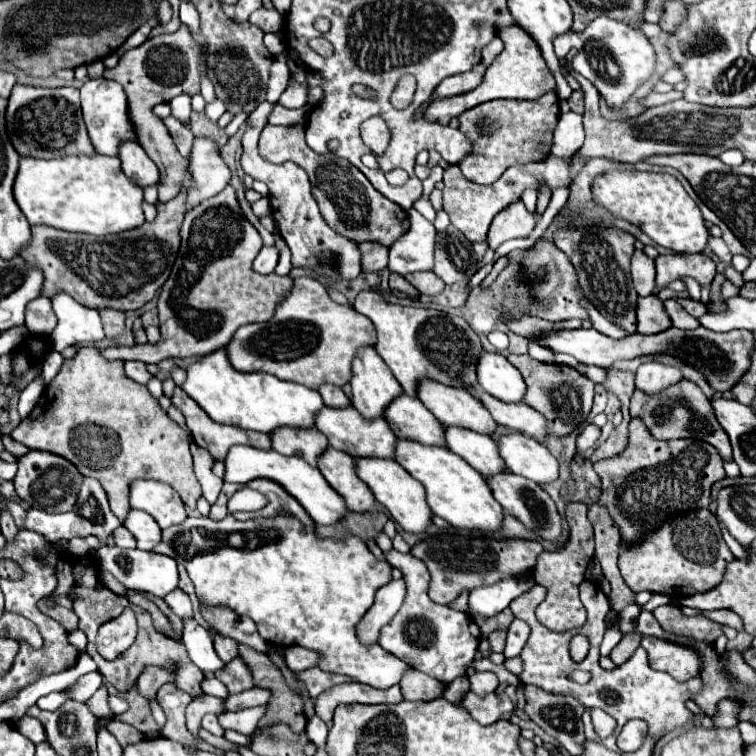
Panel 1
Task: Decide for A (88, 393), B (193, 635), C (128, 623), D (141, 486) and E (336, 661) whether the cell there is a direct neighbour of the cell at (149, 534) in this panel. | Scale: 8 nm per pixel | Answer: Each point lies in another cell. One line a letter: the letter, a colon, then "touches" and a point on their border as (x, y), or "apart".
A: touches (126, 515)
B: apart
C: apart
D: touches (150, 516)
E: touches (159, 542)

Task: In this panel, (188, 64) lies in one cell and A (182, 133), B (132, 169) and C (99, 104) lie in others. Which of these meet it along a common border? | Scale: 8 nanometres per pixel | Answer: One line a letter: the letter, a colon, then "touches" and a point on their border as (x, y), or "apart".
A: touches (173, 140)
B: touches (150, 158)
C: touches (126, 103)

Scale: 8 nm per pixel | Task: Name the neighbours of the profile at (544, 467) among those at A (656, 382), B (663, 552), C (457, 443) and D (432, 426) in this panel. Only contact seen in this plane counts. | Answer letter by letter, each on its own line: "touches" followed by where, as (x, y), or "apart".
A: apart
B: apart
C: touches (500, 455)
D: apart

